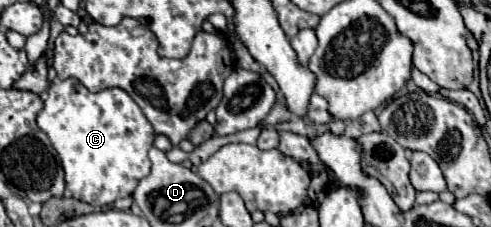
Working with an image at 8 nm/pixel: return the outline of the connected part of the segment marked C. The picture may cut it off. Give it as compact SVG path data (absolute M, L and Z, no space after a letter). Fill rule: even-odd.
M55 79L37 115L37 125L47 133L65 169L67 189L75 199L103 207L129 197L135 185L147 177L147 151L155 131L139 105L119 87L91 93L77 79Z

